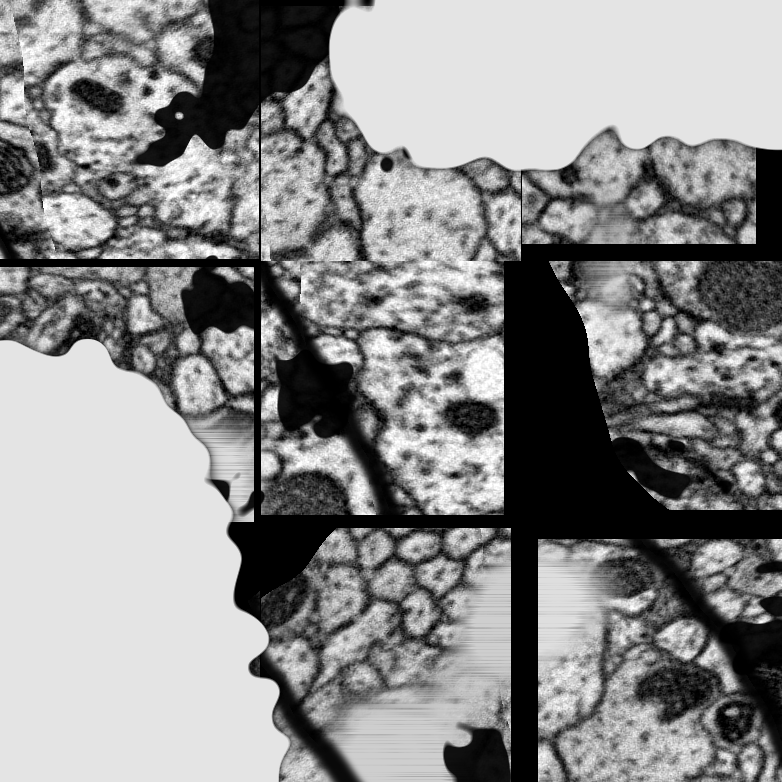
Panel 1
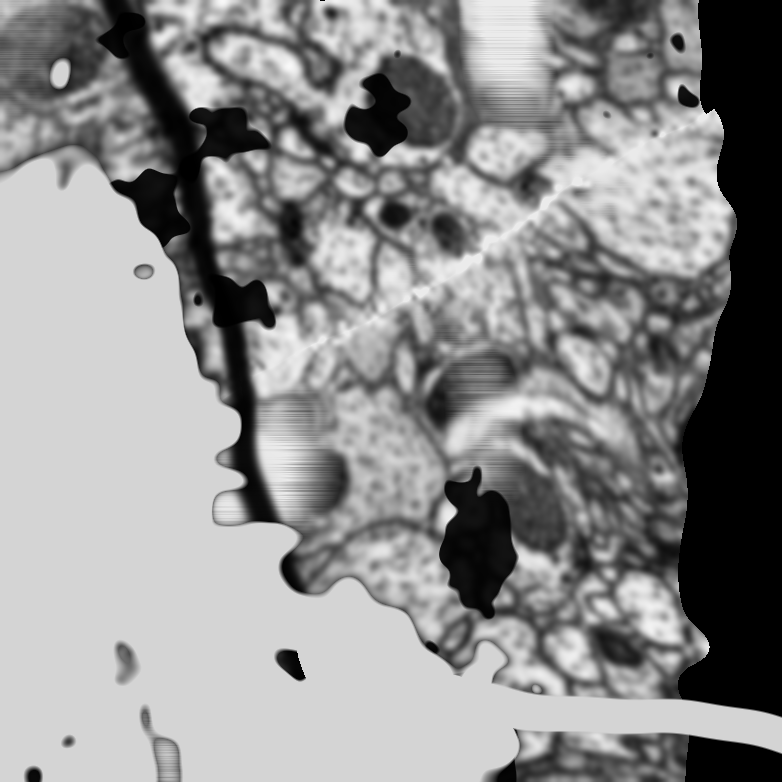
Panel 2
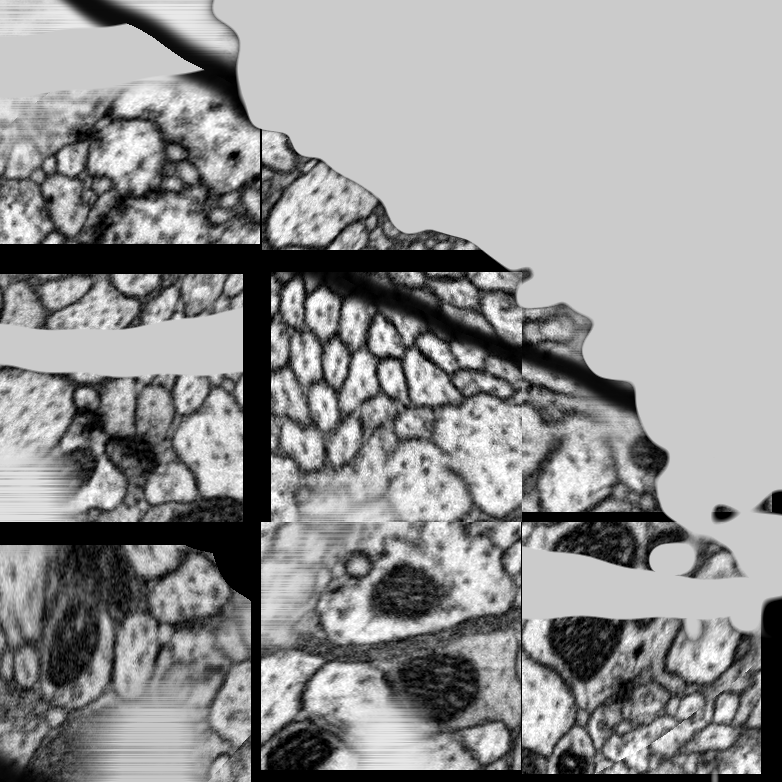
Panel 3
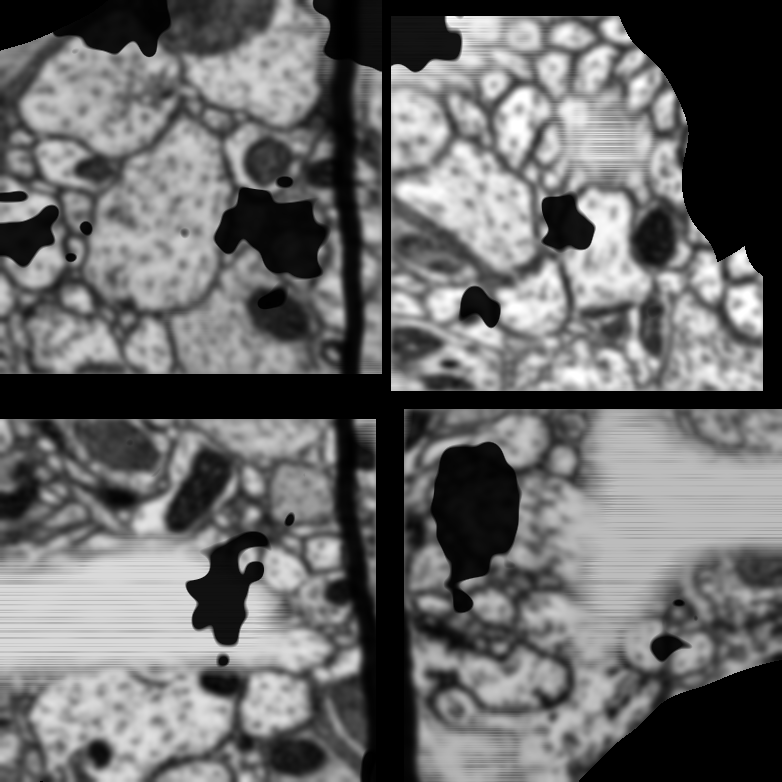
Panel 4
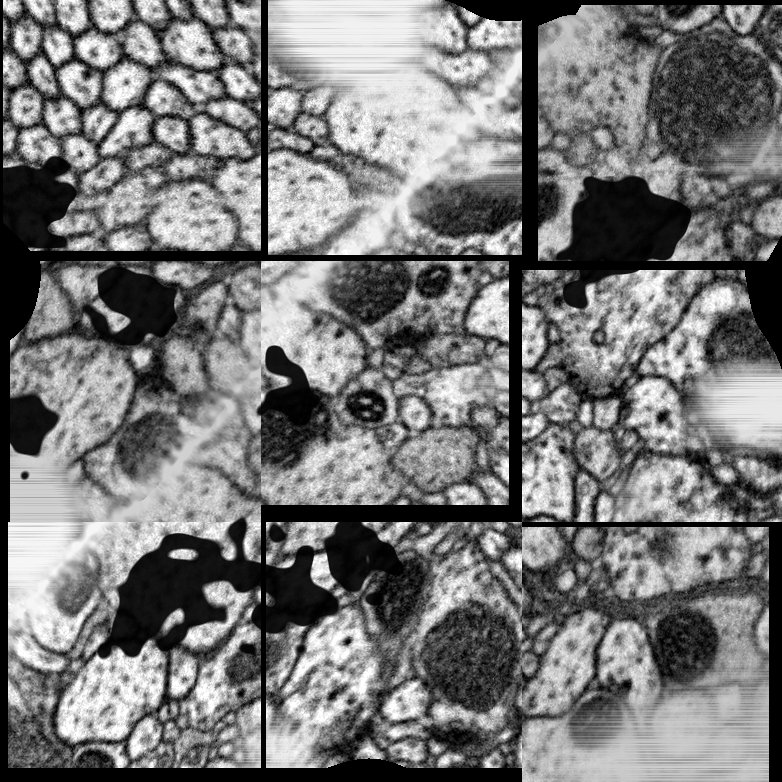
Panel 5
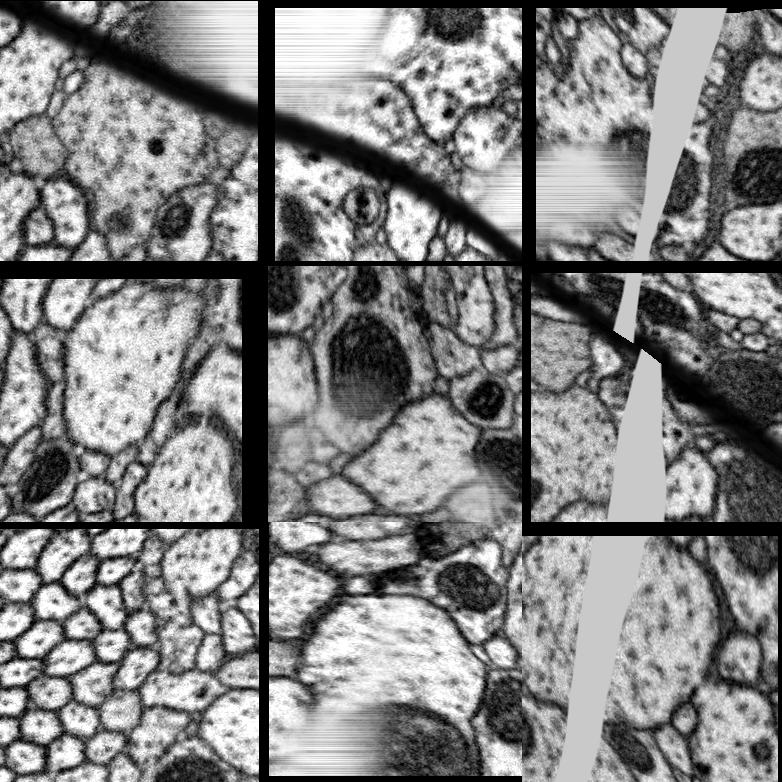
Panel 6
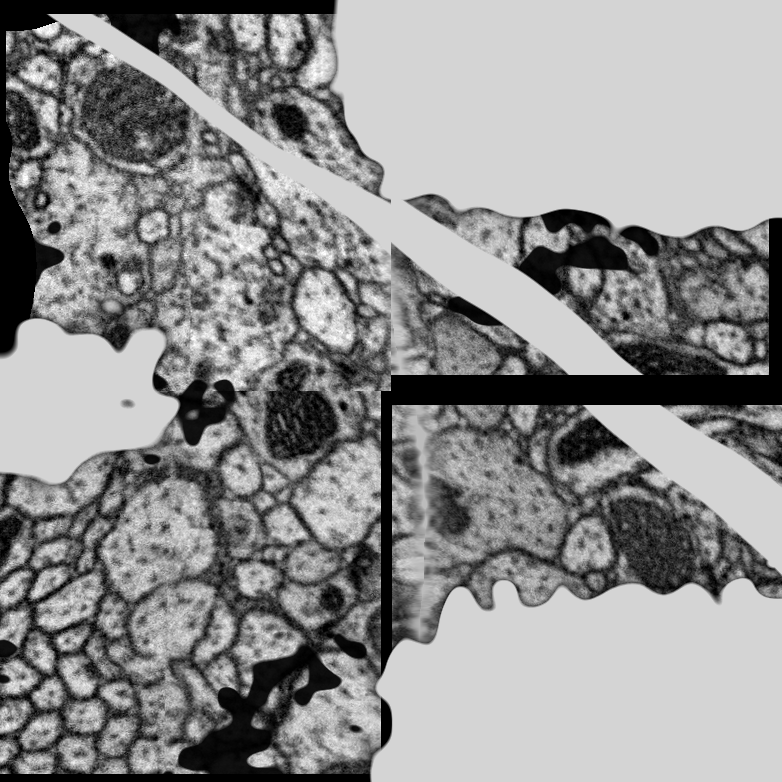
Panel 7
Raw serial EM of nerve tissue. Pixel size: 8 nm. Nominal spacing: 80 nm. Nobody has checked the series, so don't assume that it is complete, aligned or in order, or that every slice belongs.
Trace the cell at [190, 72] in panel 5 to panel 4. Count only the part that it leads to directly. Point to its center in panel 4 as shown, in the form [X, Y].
[552, 70]

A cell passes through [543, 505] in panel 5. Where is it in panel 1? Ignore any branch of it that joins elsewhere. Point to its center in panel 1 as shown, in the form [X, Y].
[249, 347]

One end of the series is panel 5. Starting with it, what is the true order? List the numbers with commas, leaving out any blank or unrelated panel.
5, 3, 6, 1, 7, 2, 4

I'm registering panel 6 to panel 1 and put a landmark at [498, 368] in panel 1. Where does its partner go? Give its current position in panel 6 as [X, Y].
[391, 38]

